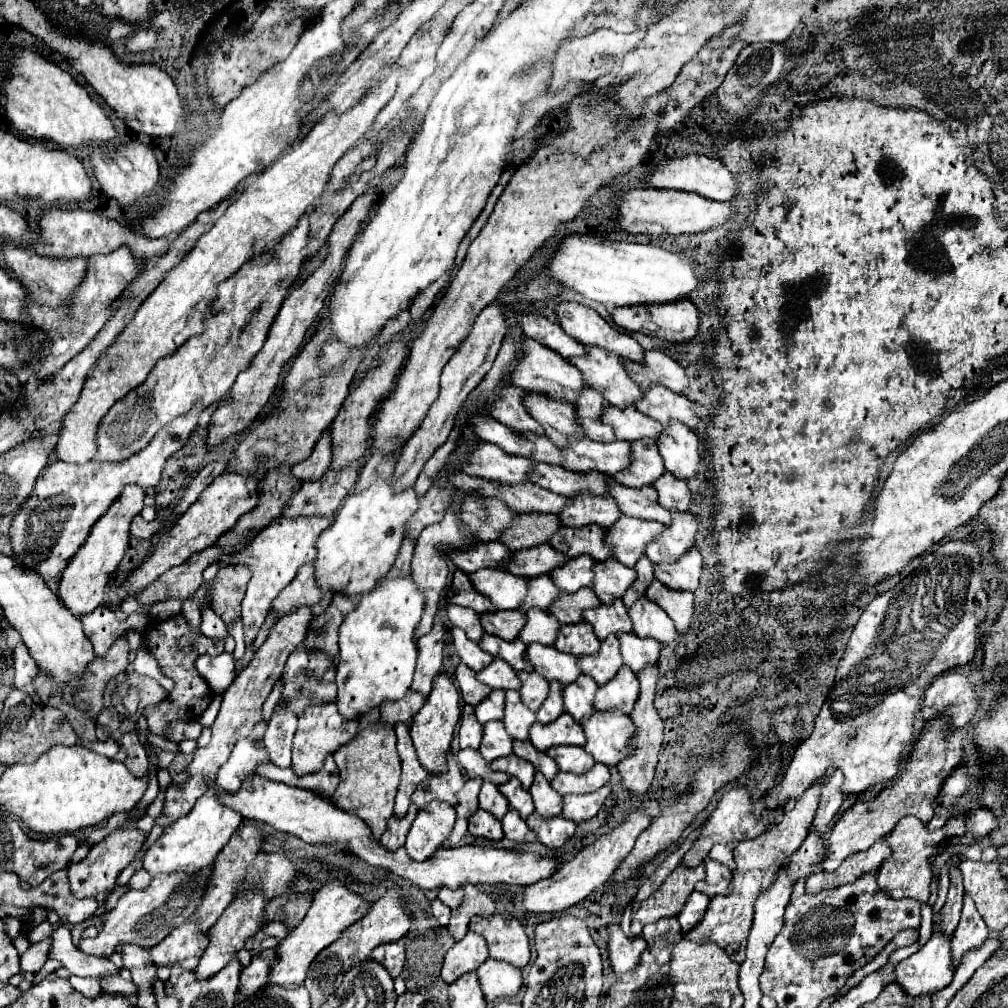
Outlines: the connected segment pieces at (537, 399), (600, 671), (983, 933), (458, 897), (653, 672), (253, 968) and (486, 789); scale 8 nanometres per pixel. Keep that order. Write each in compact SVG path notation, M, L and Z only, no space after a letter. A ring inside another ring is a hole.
M526 393L526 405L532 417L544 427L546 437L558 447L558 449L568 449L570 439L580 439L584 437L584 427L580 425L578 413L572 405L560 403L560 401L550 401L542 397L540 393Z
M616 635L602 641L600 653L590 657L578 657L578 665L584 675L590 675L598 685L608 683L624 665L620 657L620 641Z
M966 895L964 897L964 907L962 907L962 917L960 917L960 923L956 927L956 933L952 937L952 959L954 959L954 967L958 967L962 955L968 949L980 947L986 937L988 937L988 927L984 925L984 919L976 911L974 901Z
M442 887L442 889L438 891L438 899L440 899L444 905L448 905L450 909L454 909L454 907L458 907L458 905L462 903L462 889Z
M646 667L644 671L638 673L638 679L640 679L640 697L630 713L630 719L634 721L636 725L636 737L632 739L632 749L634 753L630 757L626 757L624 761L620 761L618 765L618 773L622 777L622 783L624 787L628 787L632 793L636 795L646 795L650 785L652 785L652 779L654 779L654 767L658 763L658 749L662 745L662 719L658 717L656 713L656 707L654 707L654 689L656 689L656 675L658 675L658 667Z
M264 951L264 953L252 957L250 965L244 967L240 973L242 995L252 995L270 981L274 961L276 961L276 951Z
M484 783L480 789L480 807L490 811L494 817L502 819L508 811L508 801L494 783Z

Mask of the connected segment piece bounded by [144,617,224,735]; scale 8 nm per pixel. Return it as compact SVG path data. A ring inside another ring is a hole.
M170 617L166 621L150 621L148 633L146 633L146 641L148 641L148 649L152 651L152 655L156 657L156 661L160 663L162 673L166 673L174 683L174 693L168 693L168 699L160 701L158 705L146 709L144 719L148 723L148 731L156 733L156 735L166 735L168 723L172 721L194 721L198 719L206 707L212 701L212 691L206 685L206 681L196 673L194 669L194 659L198 655L220 655L224 651L224 641L214 641L204 637L198 631L190 631L186 621L182 617Z

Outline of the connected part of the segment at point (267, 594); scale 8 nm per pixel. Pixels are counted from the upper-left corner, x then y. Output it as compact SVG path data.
M280 515L270 525L266 525L246 549L232 553L228 557L230 565L244 565L252 573L252 579L246 589L246 597L242 601L242 621L244 621L246 643L252 643L256 639L274 597L296 577L302 565L316 559L316 553L318 553L316 539L324 529L332 525L332 517L334 515L328 515L328 517L312 517L312 515L282 517Z

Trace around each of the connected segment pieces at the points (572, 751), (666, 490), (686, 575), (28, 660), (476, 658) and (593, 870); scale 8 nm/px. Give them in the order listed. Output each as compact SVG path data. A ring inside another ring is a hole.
M552 747L546 751L560 767L560 771L568 773L586 773L594 767L596 761L592 761L592 755L588 755L582 747Z
M664 473L656 483L654 483L656 491L658 491L658 503L664 509L676 509L680 513L686 513L690 503L692 503L692 493L686 485L686 481L680 481L676 477L672 477L672 473Z
M696 547L672 565L656 565L656 579L674 591L696 591L702 571L702 555Z
M24 643L16 645L14 649L14 669L16 669L16 675L14 675L14 687L16 689L22 689L22 691L28 691L28 695L32 695L36 701L38 701L38 695L36 691L32 689L32 679L36 677L38 673L38 665L36 661L30 657L28 649Z
M452 629L452 641L456 645L462 663L476 673L494 661L494 657L490 653L484 653L478 643L470 641L462 629Z
M634 813L626 819L626 823L618 825L610 833L602 835L598 841L582 849L570 863L562 865L552 877L546 877L534 885L528 885L524 891L524 905L528 911L538 913L558 913L562 909L568 909L580 901L584 901L596 887L606 883L612 873L620 867L624 857L632 851L638 835L650 825L650 819L644 813Z

